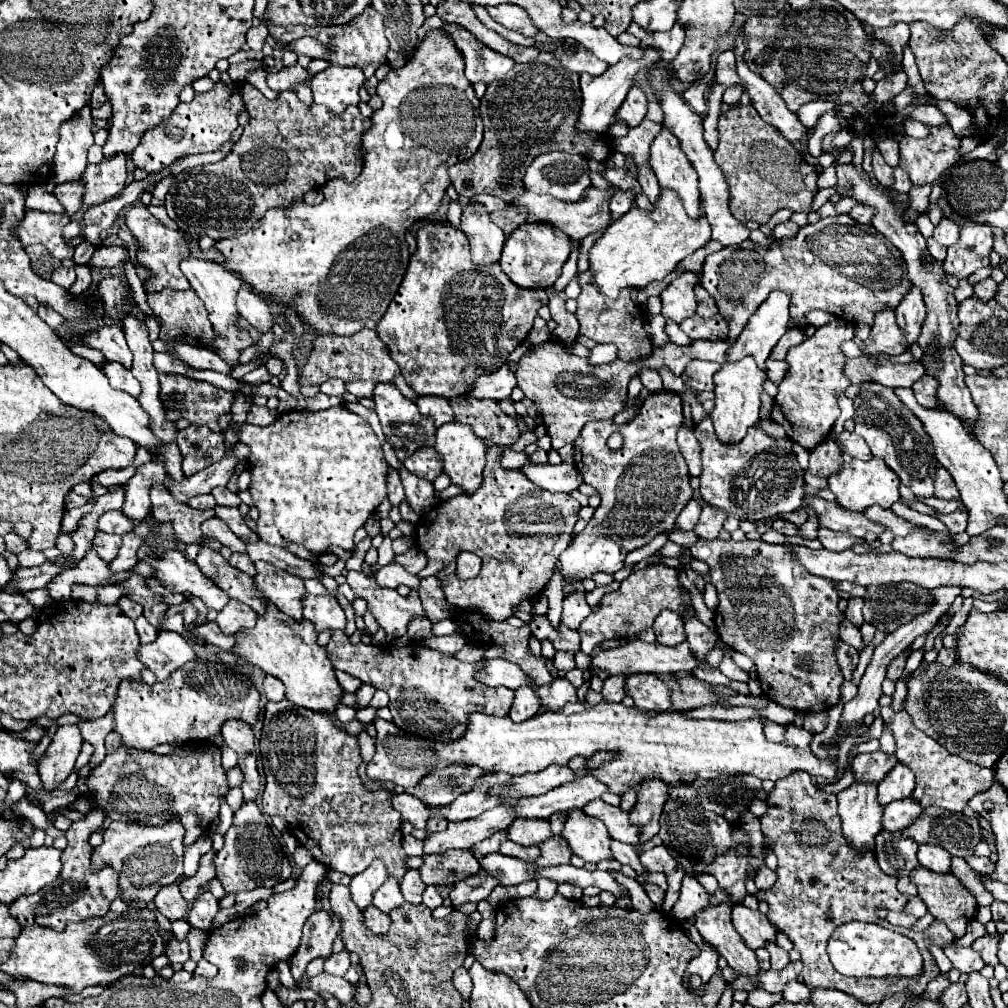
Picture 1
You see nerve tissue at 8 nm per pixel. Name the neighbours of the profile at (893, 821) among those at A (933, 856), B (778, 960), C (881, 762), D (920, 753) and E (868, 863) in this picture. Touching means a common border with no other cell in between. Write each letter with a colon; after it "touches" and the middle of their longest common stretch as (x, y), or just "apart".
A: apart
B: apart
C: apart
D: touches (918, 801)
E: apart

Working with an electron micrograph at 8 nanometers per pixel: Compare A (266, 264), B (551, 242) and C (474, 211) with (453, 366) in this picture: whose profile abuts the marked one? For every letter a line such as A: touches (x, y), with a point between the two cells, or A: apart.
A: touches (396, 291)
B: touches (517, 283)
C: touches (469, 251)

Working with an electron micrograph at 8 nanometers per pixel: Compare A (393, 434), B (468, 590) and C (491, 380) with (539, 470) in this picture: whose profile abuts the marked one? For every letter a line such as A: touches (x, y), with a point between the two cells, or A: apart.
A: apart
B: touches (538, 484)
C: apart

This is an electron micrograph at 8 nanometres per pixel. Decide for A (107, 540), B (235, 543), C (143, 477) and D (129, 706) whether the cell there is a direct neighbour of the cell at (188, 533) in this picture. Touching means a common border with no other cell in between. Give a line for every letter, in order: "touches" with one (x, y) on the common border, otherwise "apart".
A: apart
B: touches (204, 521)
C: touches (149, 494)
D: apart

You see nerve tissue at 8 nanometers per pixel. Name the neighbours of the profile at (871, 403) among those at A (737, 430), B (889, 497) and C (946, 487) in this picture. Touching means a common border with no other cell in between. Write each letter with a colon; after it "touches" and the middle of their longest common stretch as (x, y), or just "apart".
A: apart
B: touches (888, 466)
C: touches (934, 480)

